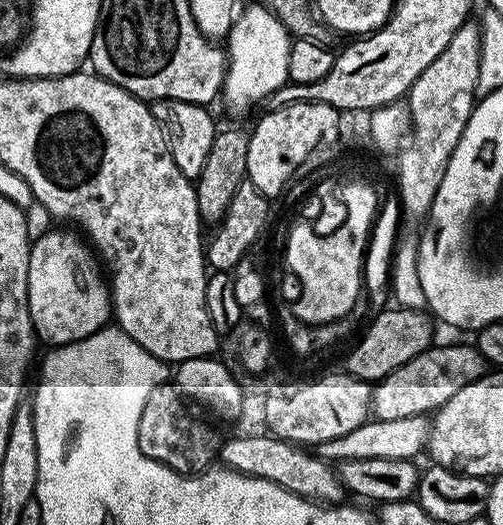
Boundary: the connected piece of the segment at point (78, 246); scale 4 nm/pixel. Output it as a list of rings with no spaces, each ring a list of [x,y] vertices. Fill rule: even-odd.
[[[49,230],[29,249],[29,312],[33,333],[50,348],[91,337],[110,322],[113,301],[106,276],[90,244],[76,230]]]

